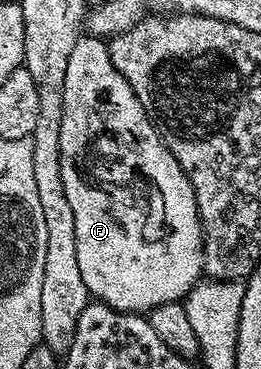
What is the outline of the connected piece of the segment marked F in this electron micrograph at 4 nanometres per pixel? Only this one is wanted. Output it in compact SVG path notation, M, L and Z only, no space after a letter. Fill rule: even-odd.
M79 36L76 47L72 47L72 55L68 55L68 72L64 75L64 119L60 119L60 179L64 179L64 195L68 195L68 204L72 207L72 216L76 223L76 259L80 262L80 275L91 298L125 313L146 315L164 303L181 302L186 294L203 280L202 224L192 183L180 163L176 163L172 151L167 149L162 141L158 128L144 111L140 99L136 99L128 79L124 79L120 71L116 71L110 58L110 46L100 37Z

